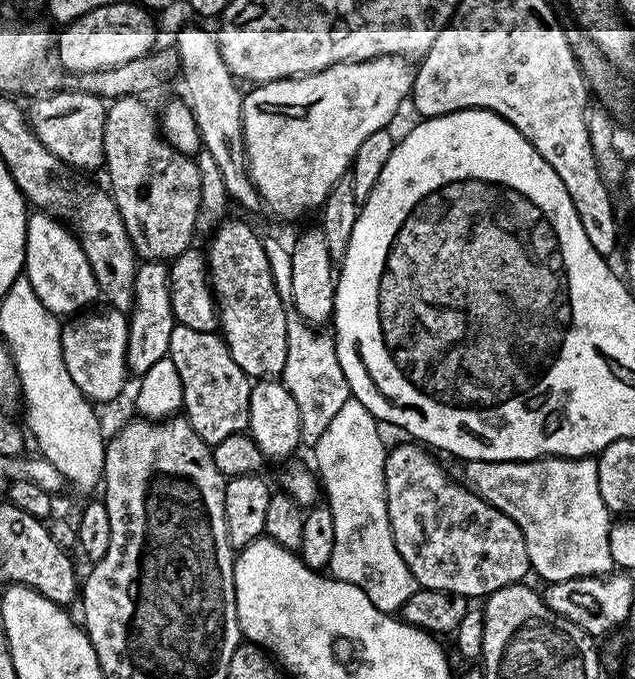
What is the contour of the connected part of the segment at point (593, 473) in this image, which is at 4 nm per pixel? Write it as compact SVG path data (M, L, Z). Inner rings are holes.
M549 456L543 460L469 460L463 465L463 483L467 484L477 496L483 498L490 506L502 510L522 530L526 538L526 554L532 563L531 571L536 573L545 582L553 580L569 580L570 578L582 578L583 576L606 576L613 571L612 555L610 554L610 530L614 520L599 494L599 466L597 461L590 456L583 456L577 460L565 460L563 456Z

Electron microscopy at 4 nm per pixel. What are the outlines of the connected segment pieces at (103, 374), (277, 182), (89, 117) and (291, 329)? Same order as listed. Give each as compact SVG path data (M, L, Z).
M104 306L101 309L101 312L85 310L73 315L60 330L62 358L66 362L66 370L70 370L74 386L78 386L81 394L93 402L118 399L124 388L124 379L129 379L130 376L126 362L127 315L117 308Z
M375 56L372 60L363 60L362 62L354 62L353 64L335 64L321 72L315 72L309 76L297 76L295 80L275 80L269 84L257 84L251 89L252 93L243 97L241 106L241 130L244 136L244 154L247 160L247 172L252 180L253 186L259 199L262 201L263 207L268 207L274 215L280 220L296 220L299 216L304 216L308 211L319 209L324 200L330 194L330 190L338 182L338 178L342 178L352 167L352 159L358 150L358 146L362 146L365 138L370 138L370 134L374 134L374 130L382 130L391 125L391 120L395 118L396 111L409 99L412 90L412 78L414 68L405 57L402 56Z
M77 90L43 95L27 105L26 115L32 133L69 169L104 168L104 127L108 113L105 101L90 93Z
M290 312L287 316L287 358L281 376L282 382L298 404L302 430L300 439L303 445L315 447L323 431L338 414L344 402L352 398L349 383L338 362L335 341L328 335L314 336L311 329L300 321L298 315Z

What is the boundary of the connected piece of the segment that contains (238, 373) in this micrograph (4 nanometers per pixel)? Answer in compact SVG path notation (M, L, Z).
M177 324L170 334L167 357L173 360L181 378L183 415L190 426L194 426L194 434L198 434L198 438L213 446L247 429L252 384L216 332L190 330L190 326Z

